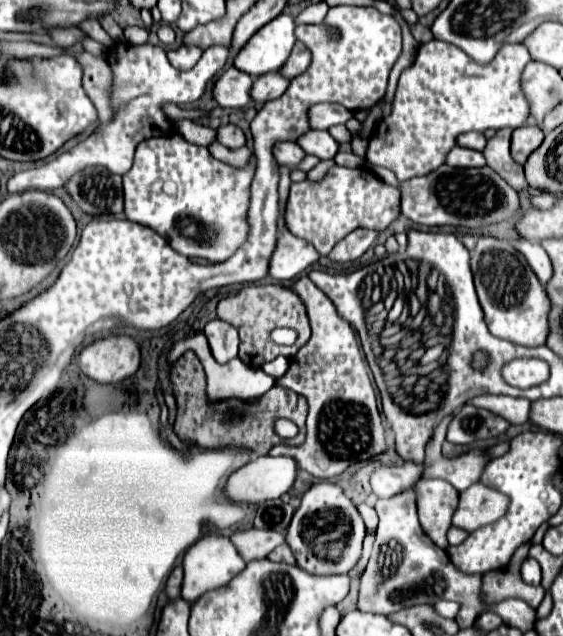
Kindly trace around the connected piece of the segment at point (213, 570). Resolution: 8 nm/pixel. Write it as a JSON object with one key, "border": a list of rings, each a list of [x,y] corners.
{"border":[[[207,531],[195,545],[191,545],[183,557],[183,569],[185,569],[185,579],[183,579],[183,589],[181,597],[187,601],[197,601],[203,593],[219,589],[227,585],[229,579],[233,579],[237,573],[245,569],[243,557],[237,553],[237,547],[231,543],[229,537],[219,535],[215,531]]]}

